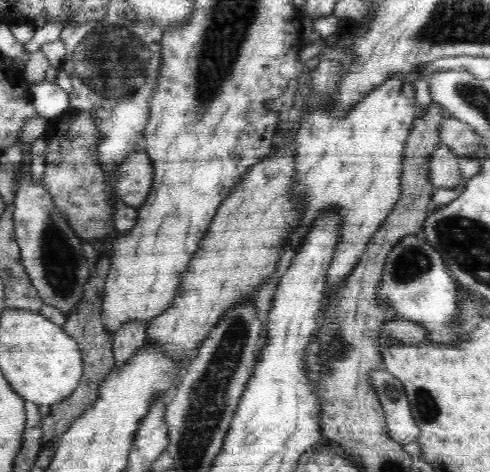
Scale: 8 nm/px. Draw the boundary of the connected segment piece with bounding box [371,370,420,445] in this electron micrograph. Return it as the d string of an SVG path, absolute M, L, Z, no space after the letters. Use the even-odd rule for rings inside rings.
M387 370L371 372L371 383L379 396L389 437L400 445L416 443L420 429L412 417L404 383Z

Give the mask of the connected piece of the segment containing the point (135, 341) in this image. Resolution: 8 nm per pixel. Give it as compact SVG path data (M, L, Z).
M132 320L120 326L120 330L113 335L113 357L115 368L122 368L130 358L136 356L138 348L145 344L146 327L148 322Z

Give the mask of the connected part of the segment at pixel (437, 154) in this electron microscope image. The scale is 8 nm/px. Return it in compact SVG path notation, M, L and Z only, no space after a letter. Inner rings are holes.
M442 142L432 152L430 164L428 164L428 175L435 189L454 189L462 184L458 158L459 156Z

